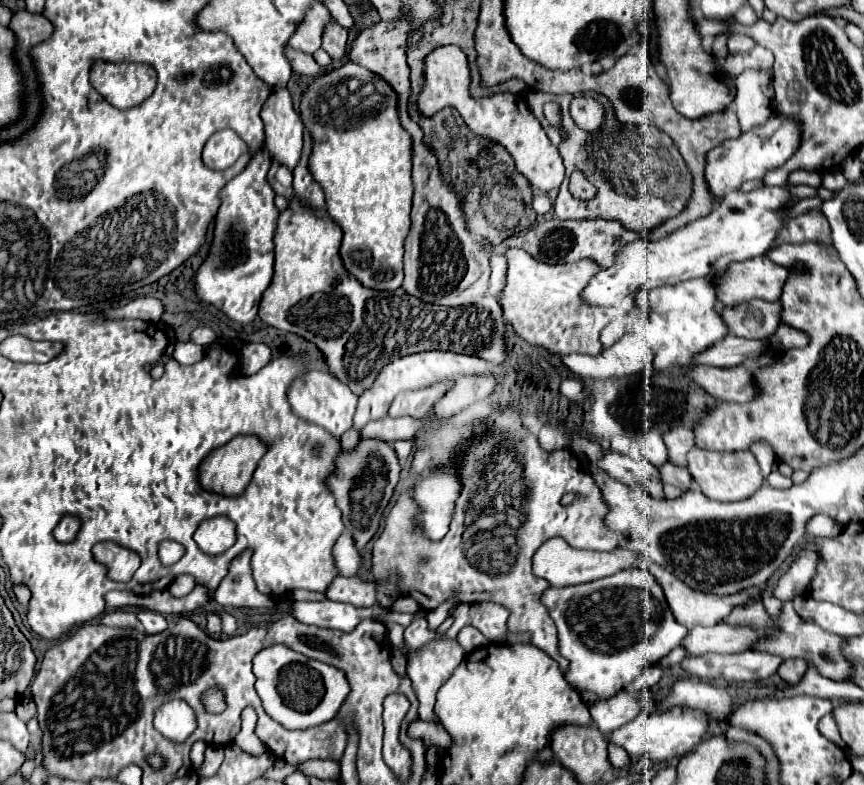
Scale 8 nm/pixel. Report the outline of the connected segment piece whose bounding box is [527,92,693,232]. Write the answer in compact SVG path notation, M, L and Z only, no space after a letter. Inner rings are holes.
M529 92L527 94L527 104L529 110L535 114L535 118L541 122L545 128L549 140L553 146L557 146L559 154L563 156L563 164L567 170L567 176L561 184L559 196L555 200L555 214L563 220L617 220L621 222L627 230L637 230L637 232L651 232L665 220L677 216L687 204L693 194L693 176L681 158L677 146L673 140L669 140L663 132L655 132L655 146L649 146L645 142L645 136L637 126L625 126L615 118L613 106L607 98L597 98L603 108L607 110L607 120L605 126L597 132L585 132L581 130L573 118L569 116L569 104L573 96L563 94L545 94L545 92ZM547 102L557 102L561 108L561 128L551 126L545 116L543 116L543 104ZM561 130L569 134L567 140L561 138ZM633 144L635 144L635 154L633 154ZM633 162L635 162L635 188L633 188ZM573 170L583 170L587 178L597 186L597 196L581 202L575 200L569 192L569 176Z

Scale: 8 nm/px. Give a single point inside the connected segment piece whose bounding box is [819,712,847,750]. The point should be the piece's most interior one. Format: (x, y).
(827, 727)

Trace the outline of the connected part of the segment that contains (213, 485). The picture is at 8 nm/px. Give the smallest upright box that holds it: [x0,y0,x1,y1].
[199,436,265,496]

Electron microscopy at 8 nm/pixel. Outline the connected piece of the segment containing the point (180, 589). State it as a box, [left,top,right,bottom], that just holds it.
[169,576,195,598]

